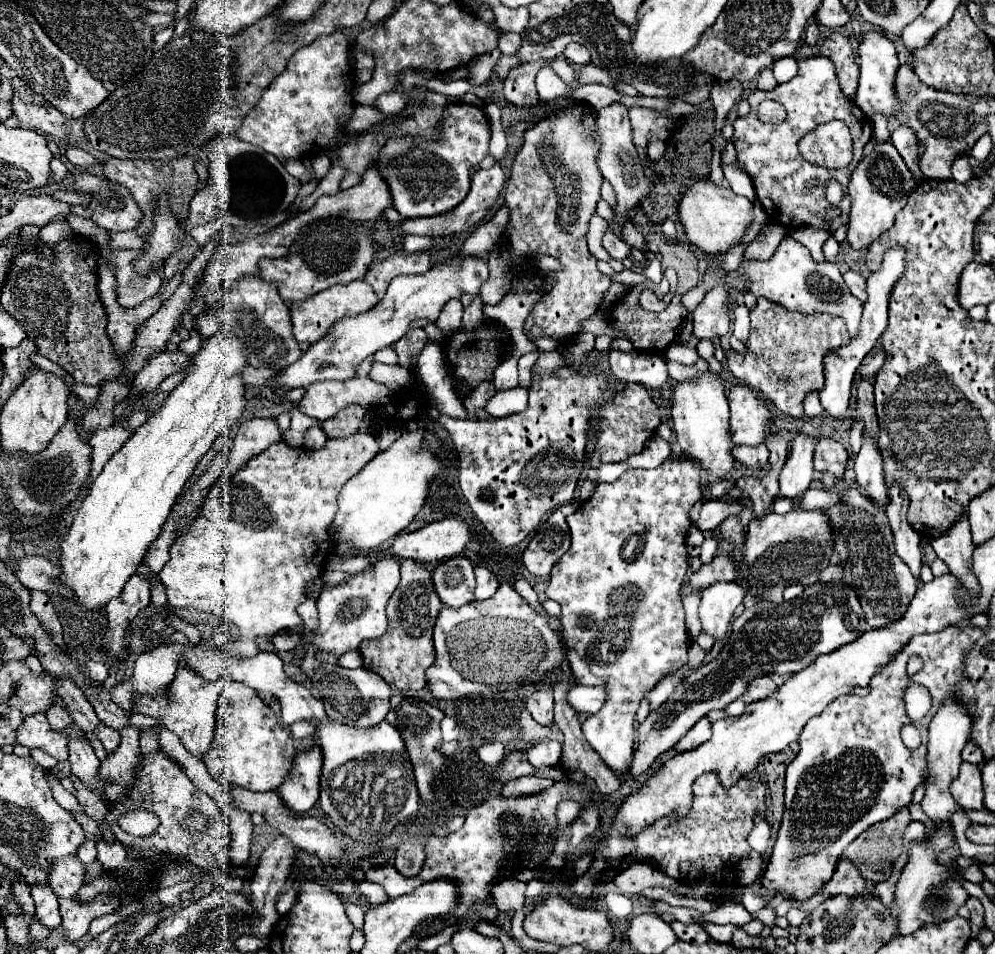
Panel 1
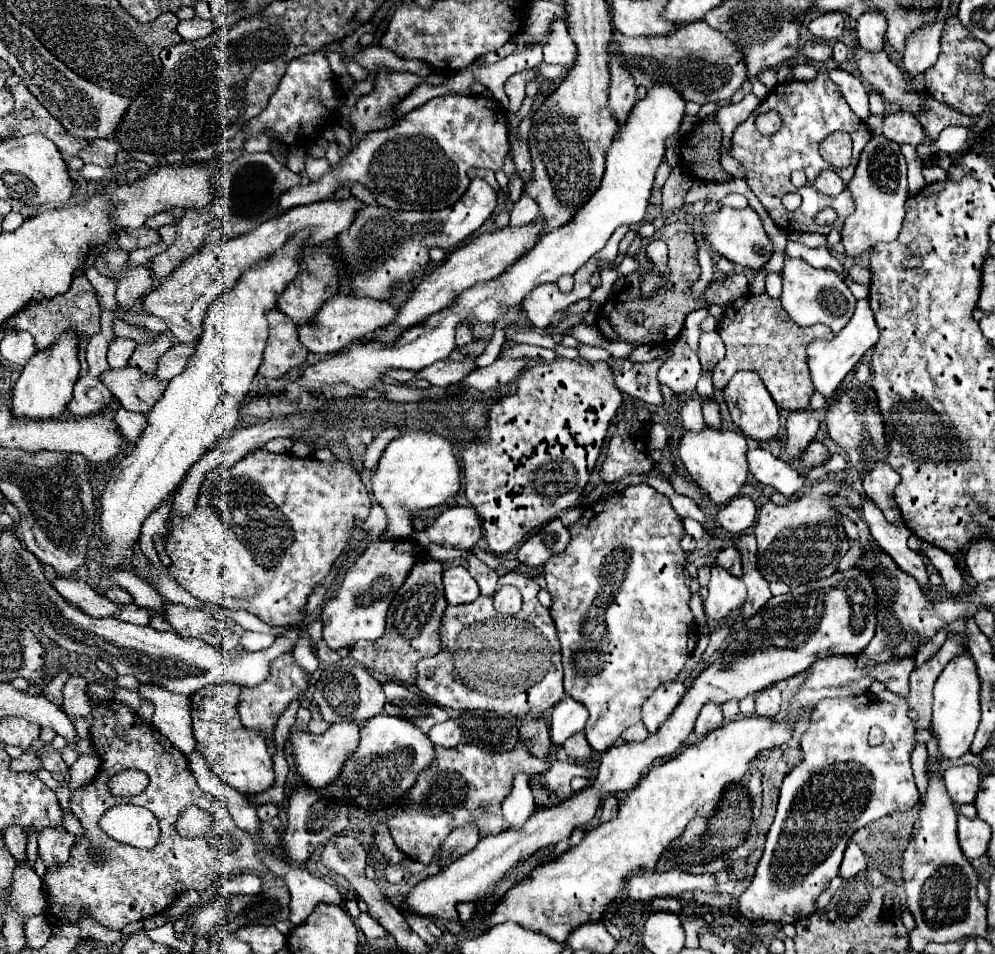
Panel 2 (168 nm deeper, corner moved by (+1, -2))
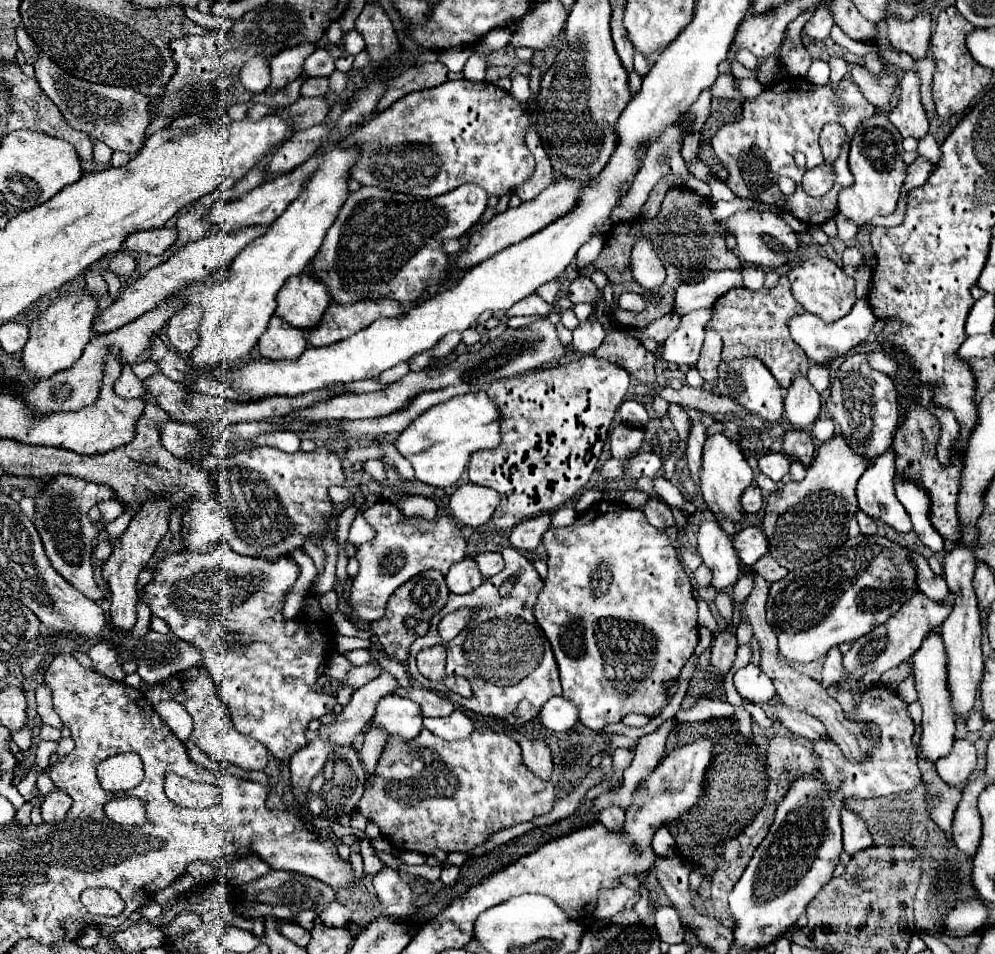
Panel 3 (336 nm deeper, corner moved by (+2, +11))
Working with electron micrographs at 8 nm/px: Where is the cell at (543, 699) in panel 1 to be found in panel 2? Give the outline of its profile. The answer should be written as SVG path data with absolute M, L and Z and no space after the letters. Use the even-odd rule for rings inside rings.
M529 719L521 727L521 739L525 741L529 753L533 757L547 757L551 749L551 739L549 739L549 729L543 719Z

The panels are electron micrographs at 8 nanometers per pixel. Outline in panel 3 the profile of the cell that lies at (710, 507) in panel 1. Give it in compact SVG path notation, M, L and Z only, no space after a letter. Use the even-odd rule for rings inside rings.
M750 486L748 490L744 490L742 494L742 508L746 514L754 514L762 508L762 492L756 486Z

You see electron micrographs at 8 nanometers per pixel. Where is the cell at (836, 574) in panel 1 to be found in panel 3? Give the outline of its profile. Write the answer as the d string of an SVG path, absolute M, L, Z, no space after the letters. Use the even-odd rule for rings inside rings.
M858 510L856 518L858 518L860 531L863 535L870 536L876 534L876 522L868 514L864 514L862 510Z

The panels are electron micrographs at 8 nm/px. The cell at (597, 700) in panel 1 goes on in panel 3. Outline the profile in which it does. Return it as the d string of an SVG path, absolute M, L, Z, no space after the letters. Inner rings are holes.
M554 696L542 706L540 722L552 732L566 732L578 722L578 708L564 696Z

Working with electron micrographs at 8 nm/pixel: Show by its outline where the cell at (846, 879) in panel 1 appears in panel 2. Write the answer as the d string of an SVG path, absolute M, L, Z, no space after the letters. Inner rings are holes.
M847 843L847 851L845 851L845 857L843 857L843 863L841 863L841 869L839 869L839 875L843 879L849 879L849 877L855 877L861 869L867 867L867 861L865 861L865 855L863 855L863 849L857 845L857 843Z

